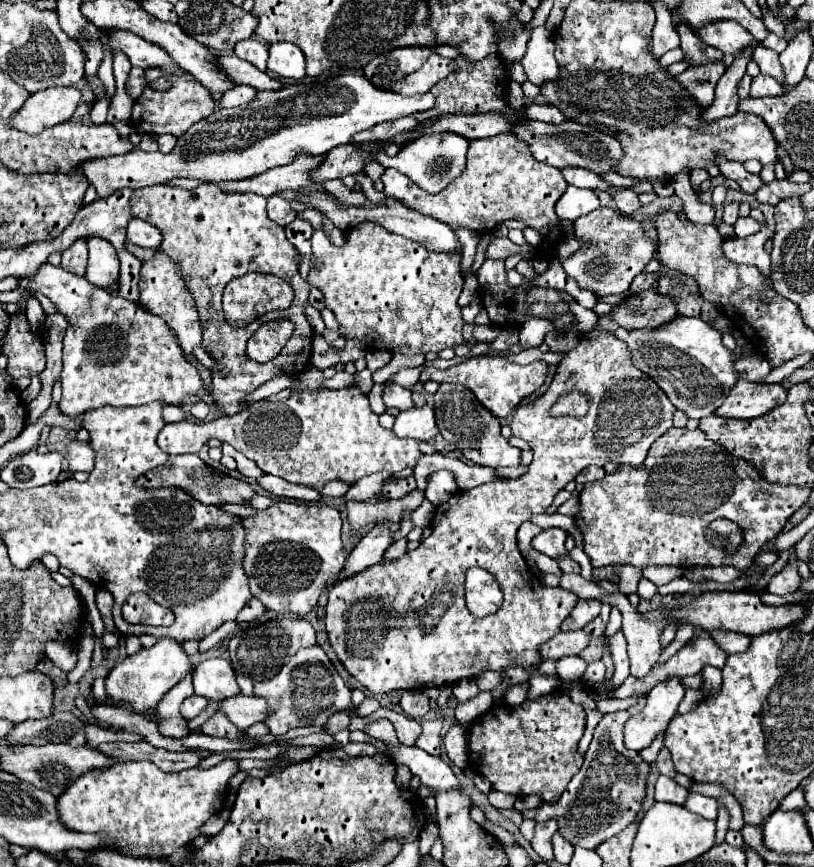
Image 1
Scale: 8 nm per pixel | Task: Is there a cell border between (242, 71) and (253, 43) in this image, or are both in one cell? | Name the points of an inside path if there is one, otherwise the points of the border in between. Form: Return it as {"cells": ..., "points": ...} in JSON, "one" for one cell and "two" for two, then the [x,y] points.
{"cells":"two","points":[[232,52],[238,58],[253,64],[258,70],[267,72]]}

